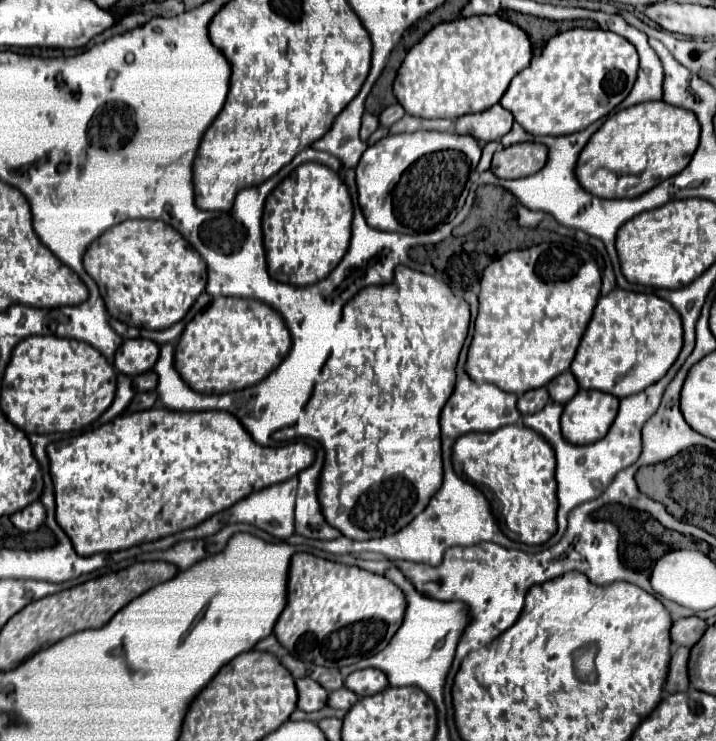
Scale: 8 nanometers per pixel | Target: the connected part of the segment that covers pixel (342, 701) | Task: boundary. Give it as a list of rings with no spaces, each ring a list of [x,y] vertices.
[[[335,690],[329,694],[329,708],[337,708],[337,710],[349,710],[349,706],[353,706],[353,702],[357,702],[357,696],[351,690]]]

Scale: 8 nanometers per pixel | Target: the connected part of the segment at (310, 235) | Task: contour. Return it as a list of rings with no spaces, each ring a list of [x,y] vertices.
[[[323,164],[297,166],[265,202],[261,228],[269,276],[291,286],[309,286],[327,278],[349,248],[351,220],[353,204],[345,182]]]

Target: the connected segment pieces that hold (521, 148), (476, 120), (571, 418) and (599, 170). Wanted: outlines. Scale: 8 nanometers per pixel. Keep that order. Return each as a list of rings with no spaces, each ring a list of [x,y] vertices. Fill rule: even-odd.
[[[521,142],[495,152],[491,172],[497,178],[525,178],[539,172],[547,162],[547,148],[539,142]]]
[[[495,104],[477,114],[465,114],[455,120],[457,134],[469,134],[479,142],[491,142],[505,136],[513,126],[513,116],[503,106]]]
[[[579,390],[571,402],[563,406],[561,414],[561,434],[569,444],[593,444],[601,440],[611,428],[619,410],[619,400],[611,394],[597,390]]]
[[[663,100],[635,104],[609,116],[603,122],[603,126],[589,138],[589,142],[585,144],[585,148],[577,158],[575,178],[583,186],[583,190],[599,198],[637,198],[649,192],[659,182],[681,172],[691,162],[697,144],[699,144],[699,122],[693,112],[669,106]]]

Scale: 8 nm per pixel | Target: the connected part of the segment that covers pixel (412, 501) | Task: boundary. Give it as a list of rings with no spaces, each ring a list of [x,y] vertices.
[[[397,266],[393,272],[393,280],[389,284],[379,284],[379,286],[369,286],[359,290],[345,306],[343,306],[343,316],[339,322],[339,336],[345,336],[345,342],[339,350],[333,350],[331,356],[327,358],[321,374],[317,376],[313,394],[309,402],[305,404],[303,414],[293,426],[281,428],[275,432],[275,440],[293,440],[293,438],[313,438],[317,440],[323,450],[325,450],[325,464],[319,476],[319,488],[317,488],[317,500],[321,504],[321,512],[327,520],[329,526],[337,528],[343,536],[353,538],[353,540],[373,540],[381,536],[395,534],[403,526],[407,526],[425,506],[429,504],[429,498],[441,488],[443,480],[443,466],[441,466],[441,428],[439,428],[439,414],[441,406],[445,406],[449,394],[453,392],[453,382],[455,382],[455,364],[459,358],[459,352],[463,348],[463,342],[467,338],[469,330],[469,306],[463,298],[455,296],[449,286],[435,276],[411,270],[407,266]]]

